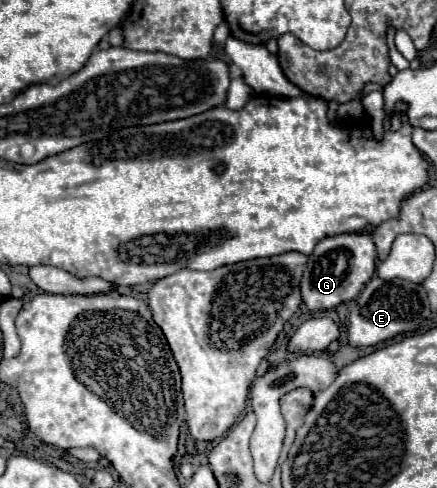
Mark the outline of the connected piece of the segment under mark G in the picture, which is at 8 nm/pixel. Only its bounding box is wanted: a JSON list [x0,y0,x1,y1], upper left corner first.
[301,225,375,311]

